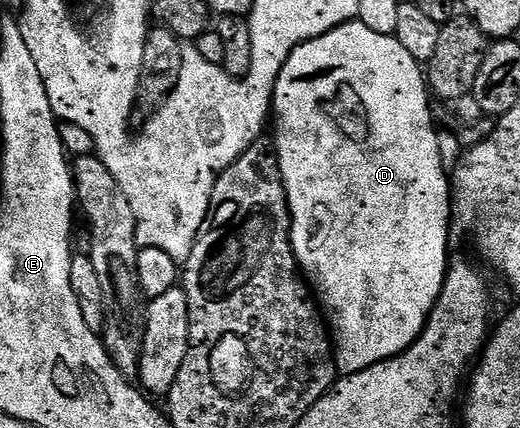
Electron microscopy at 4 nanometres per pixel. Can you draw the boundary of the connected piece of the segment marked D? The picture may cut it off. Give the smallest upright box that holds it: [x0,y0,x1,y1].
[271,19,453,376]

